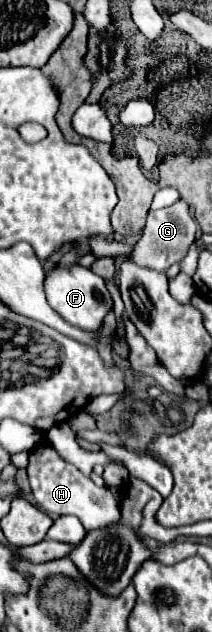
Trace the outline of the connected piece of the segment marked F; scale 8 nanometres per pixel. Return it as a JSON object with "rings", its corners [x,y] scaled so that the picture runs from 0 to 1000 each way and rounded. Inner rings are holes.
{"rings":[[[368,416],[321,422],[264,419],[208,441],[208,460],[236,486],[264,495],[283,495],[330,514],[368,514],[377,521],[415,521],[415,524],[453,524],[481,514],[491,498],[528,486],[528,473],[491,451],[491,441],[434,432],[425,422],[387,422]]]}

